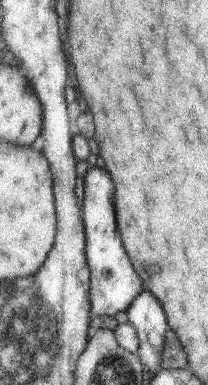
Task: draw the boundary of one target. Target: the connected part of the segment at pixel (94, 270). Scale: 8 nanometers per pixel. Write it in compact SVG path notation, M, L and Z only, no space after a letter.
M88 167L83 176L82 218L85 220L86 260L90 267L90 300L91 317L106 314L113 316L117 312L125 312L133 298L143 289L141 277L133 268L125 247L121 241L121 233L117 229L117 217L114 202L114 186L106 170L98 167Z

